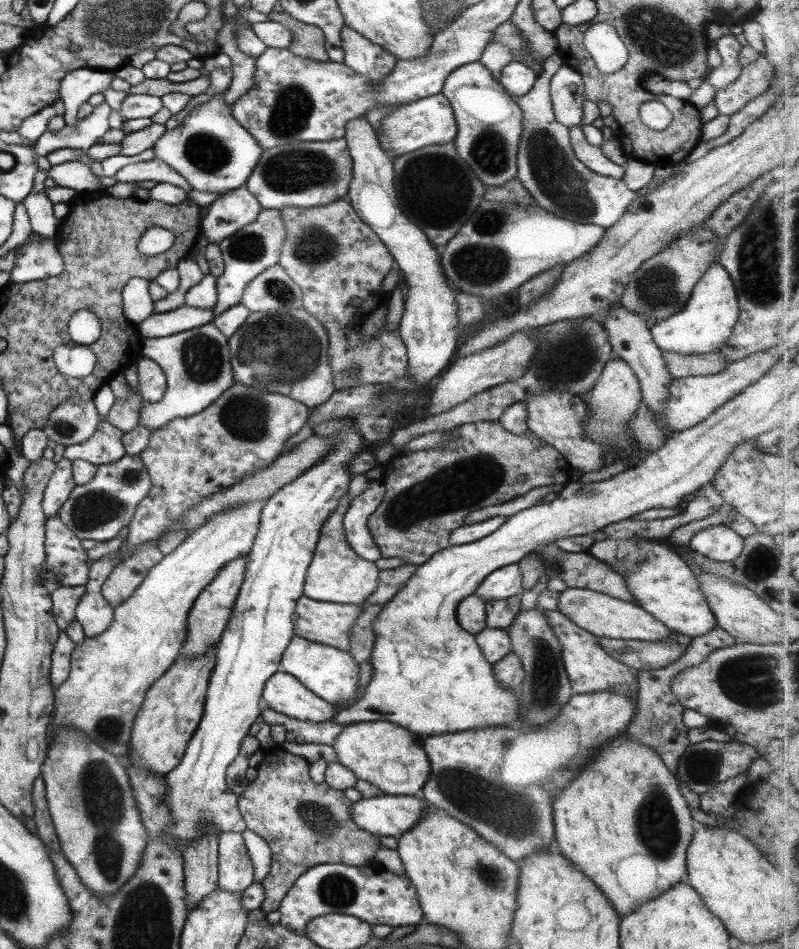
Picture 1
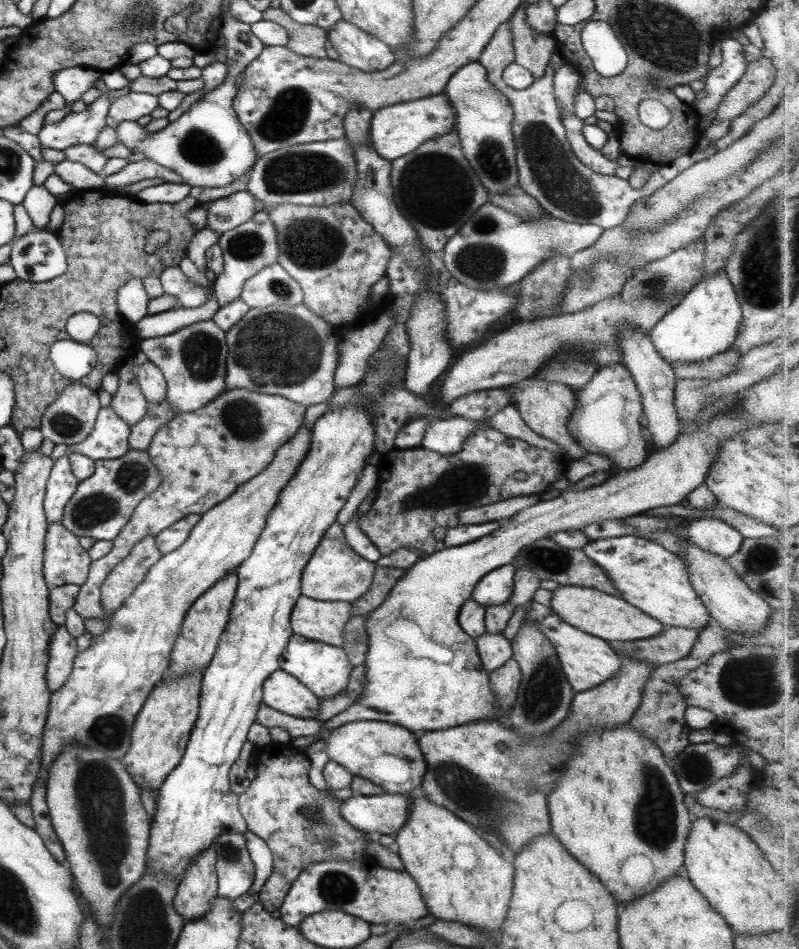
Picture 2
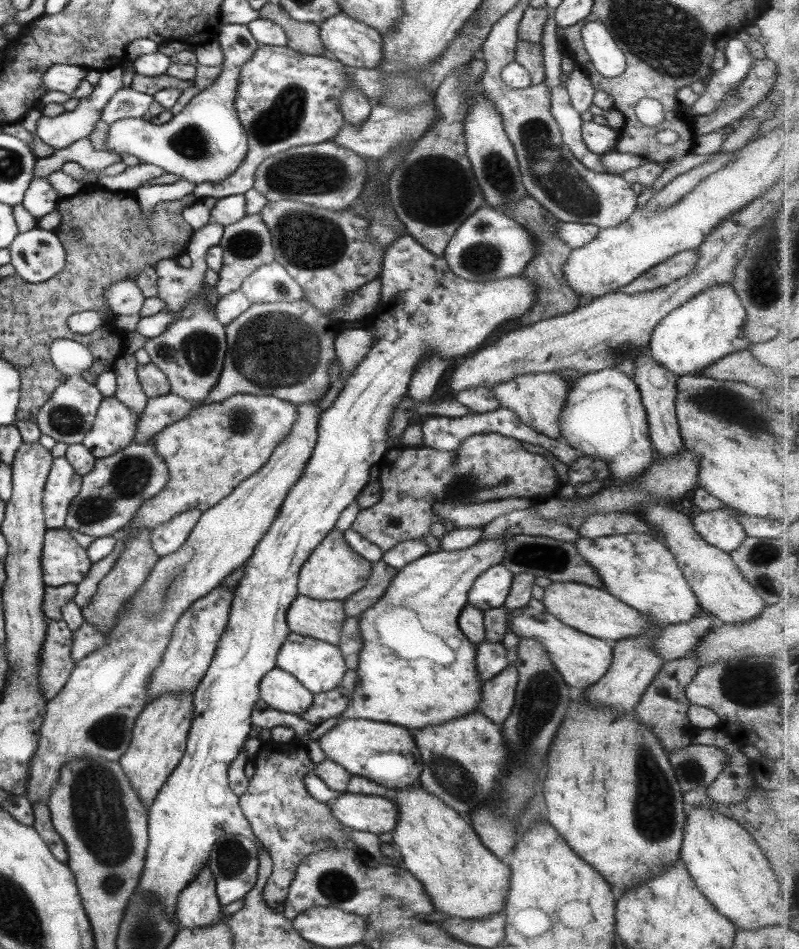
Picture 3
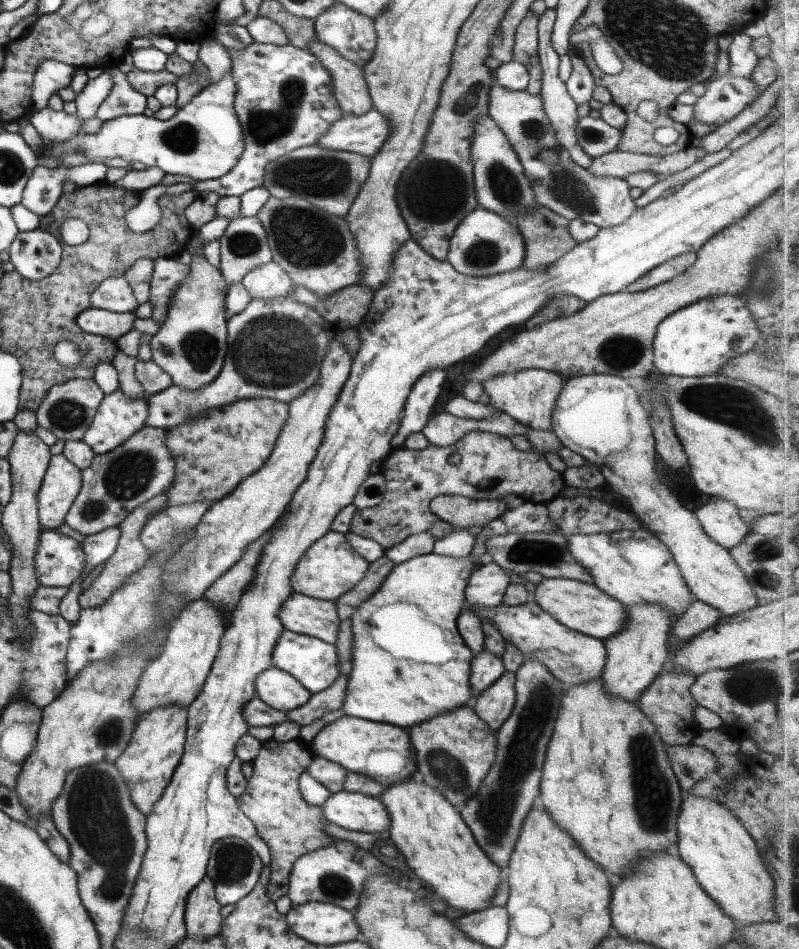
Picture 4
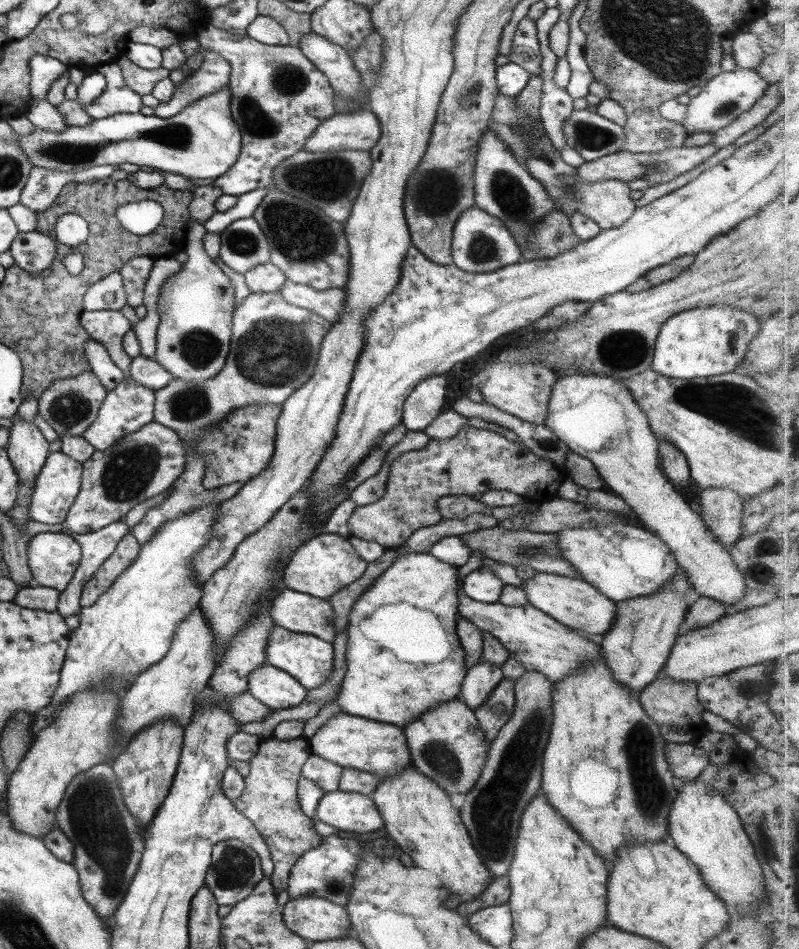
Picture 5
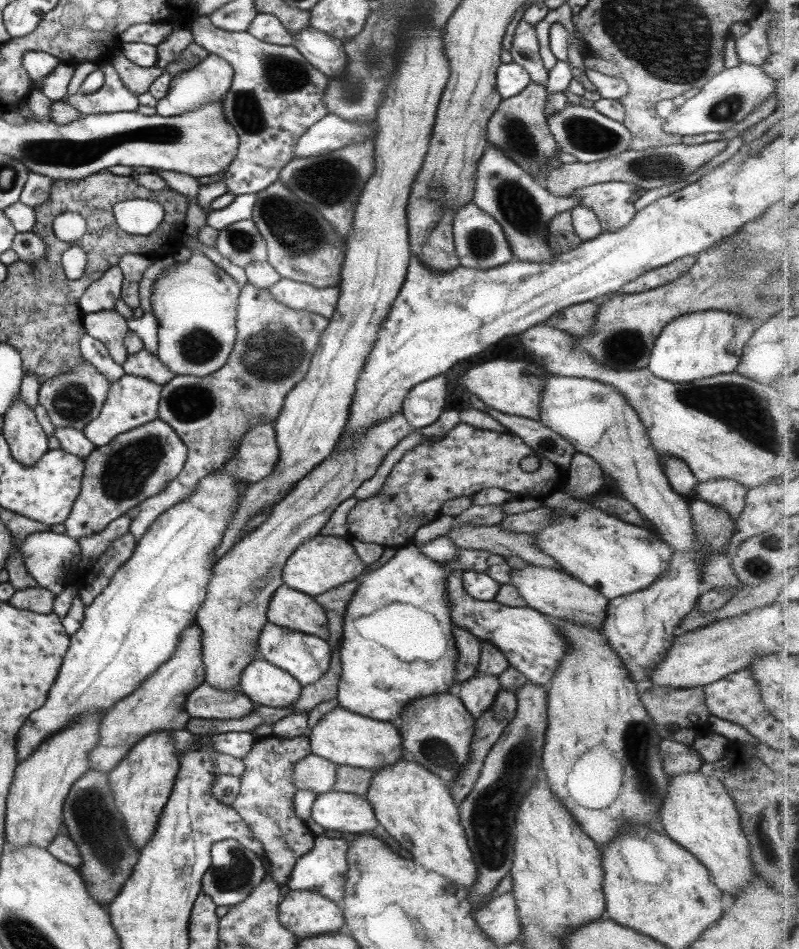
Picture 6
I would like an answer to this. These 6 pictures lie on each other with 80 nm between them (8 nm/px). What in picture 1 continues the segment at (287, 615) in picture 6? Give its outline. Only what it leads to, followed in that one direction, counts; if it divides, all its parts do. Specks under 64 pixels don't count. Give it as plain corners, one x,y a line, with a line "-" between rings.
301,596
296,600
293,616
294,632
293,635
305,640
315,642
327,647
337,648
339,650
349,650
349,633
352,623
357,620
361,614
361,609
354,604
335,604
329,602
319,602

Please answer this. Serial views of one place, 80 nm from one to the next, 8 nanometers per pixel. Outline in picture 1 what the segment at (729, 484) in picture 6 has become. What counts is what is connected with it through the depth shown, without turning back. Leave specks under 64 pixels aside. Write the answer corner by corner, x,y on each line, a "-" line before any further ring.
722,525
699,530
689,541
691,550
715,562
733,561
741,554
743,544
743,538
737,536
729,527

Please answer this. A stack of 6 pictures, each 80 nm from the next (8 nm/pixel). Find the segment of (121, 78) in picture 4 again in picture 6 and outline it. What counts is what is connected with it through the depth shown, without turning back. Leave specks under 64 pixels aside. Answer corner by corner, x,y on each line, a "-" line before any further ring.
111,64
99,66
104,74
104,84
91,94
77,93
65,96
59,102
65,102
83,115
107,114
114,112
133,112
137,110
137,96
133,96
120,82
119,75

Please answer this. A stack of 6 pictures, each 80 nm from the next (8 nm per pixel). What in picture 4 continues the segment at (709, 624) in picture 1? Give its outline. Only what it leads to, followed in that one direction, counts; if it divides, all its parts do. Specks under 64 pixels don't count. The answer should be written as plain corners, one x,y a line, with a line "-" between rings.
647,529
571,535
565,538
567,549
581,568
592,578
592,583
624,606
654,604
668,612
671,618
683,614
689,602
689,589
679,573
671,553

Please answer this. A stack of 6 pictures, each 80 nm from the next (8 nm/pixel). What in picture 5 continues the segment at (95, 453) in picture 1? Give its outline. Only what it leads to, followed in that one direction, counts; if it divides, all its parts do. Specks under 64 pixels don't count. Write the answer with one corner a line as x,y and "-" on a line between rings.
121,380
112,388
99,405
95,420
83,431
82,437
94,448
103,452
116,440
139,430
152,421
154,391
133,380

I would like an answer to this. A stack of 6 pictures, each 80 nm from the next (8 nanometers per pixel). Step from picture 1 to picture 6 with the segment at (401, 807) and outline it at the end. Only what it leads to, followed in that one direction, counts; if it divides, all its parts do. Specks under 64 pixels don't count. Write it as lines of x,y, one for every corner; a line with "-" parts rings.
333,790
316,795
310,819
325,830
352,833
369,832
378,824
364,796

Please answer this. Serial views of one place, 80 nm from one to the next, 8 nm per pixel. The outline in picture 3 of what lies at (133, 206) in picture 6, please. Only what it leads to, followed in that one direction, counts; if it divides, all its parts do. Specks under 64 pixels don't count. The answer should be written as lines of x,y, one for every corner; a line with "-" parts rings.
179,179
171,184
151,185
146,191
139,193
138,205
145,218
151,218
152,210
160,202
169,202
183,198
186,194
192,192
195,184

